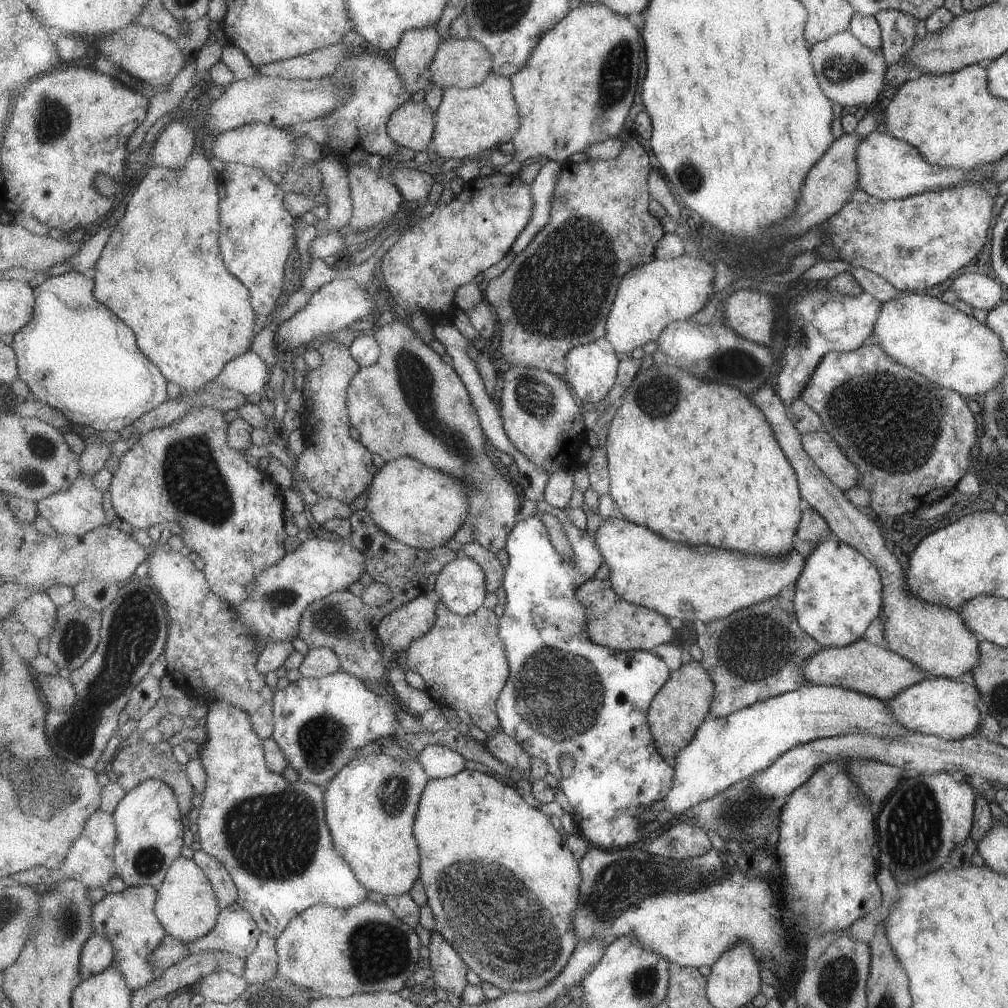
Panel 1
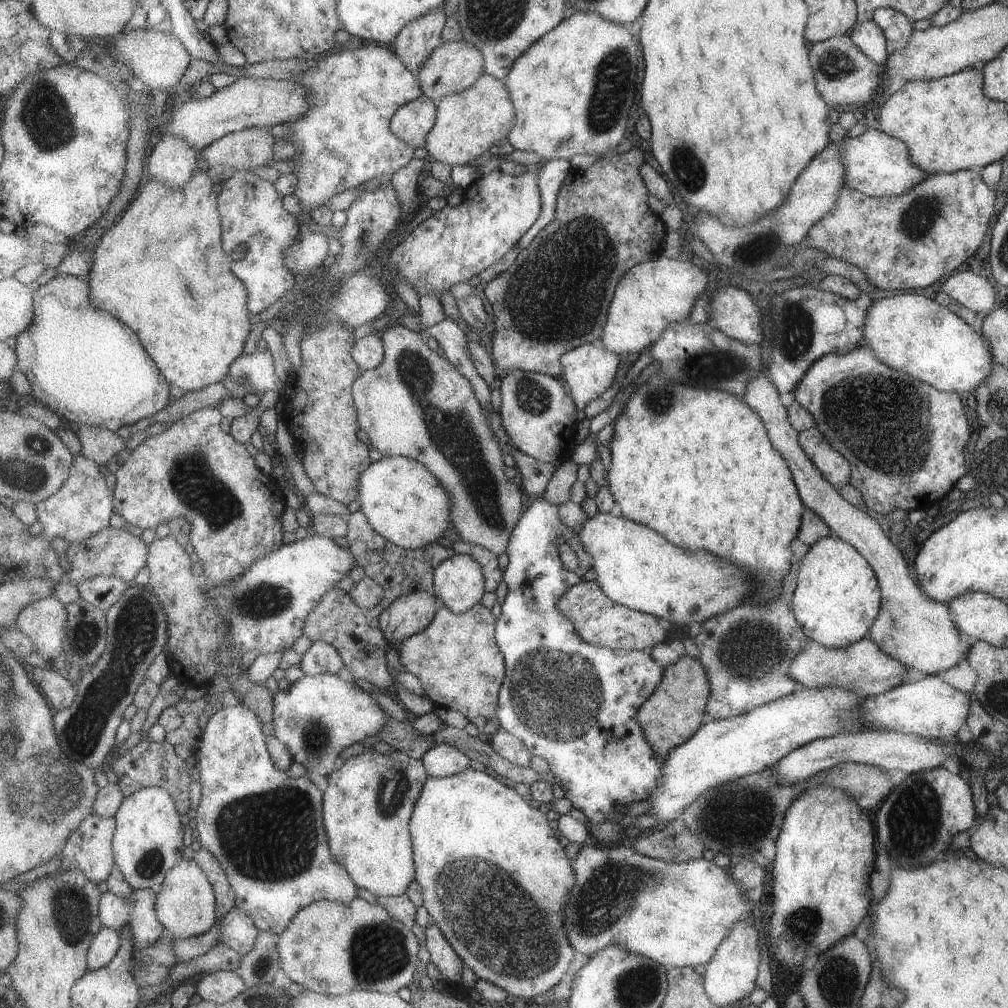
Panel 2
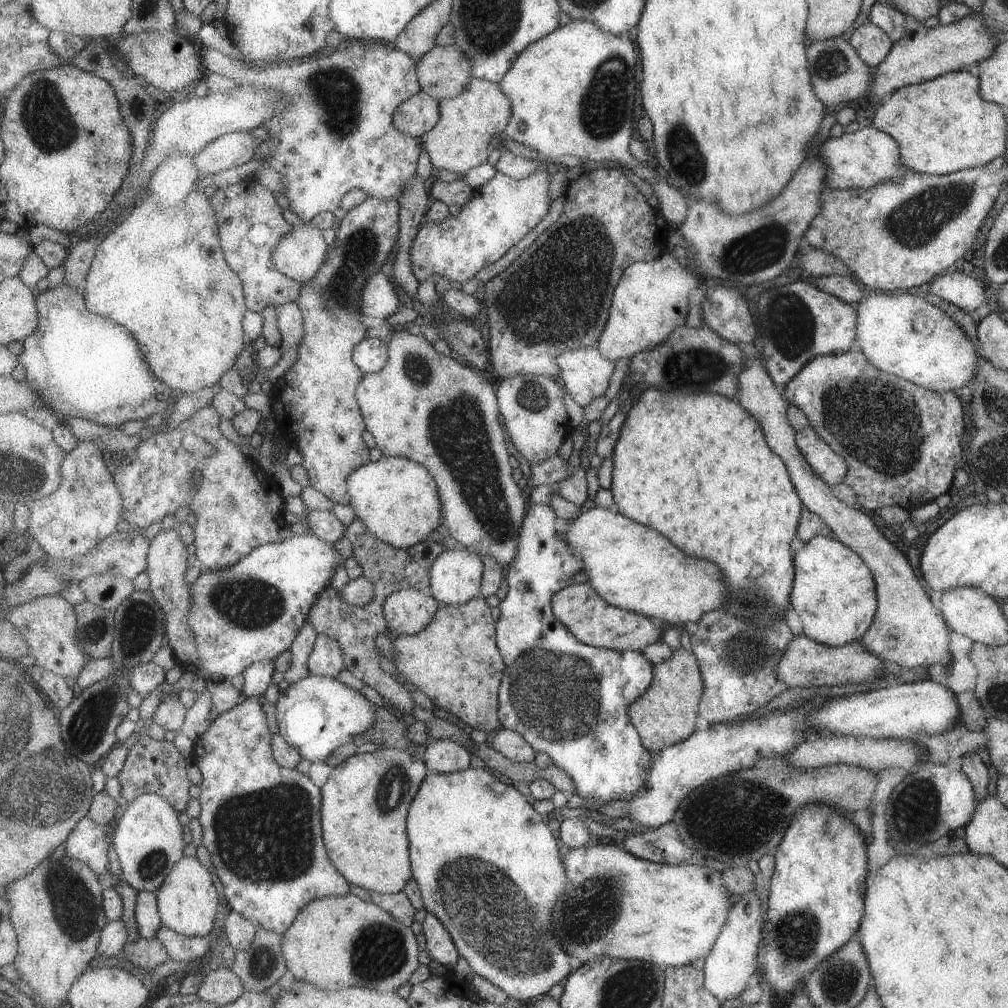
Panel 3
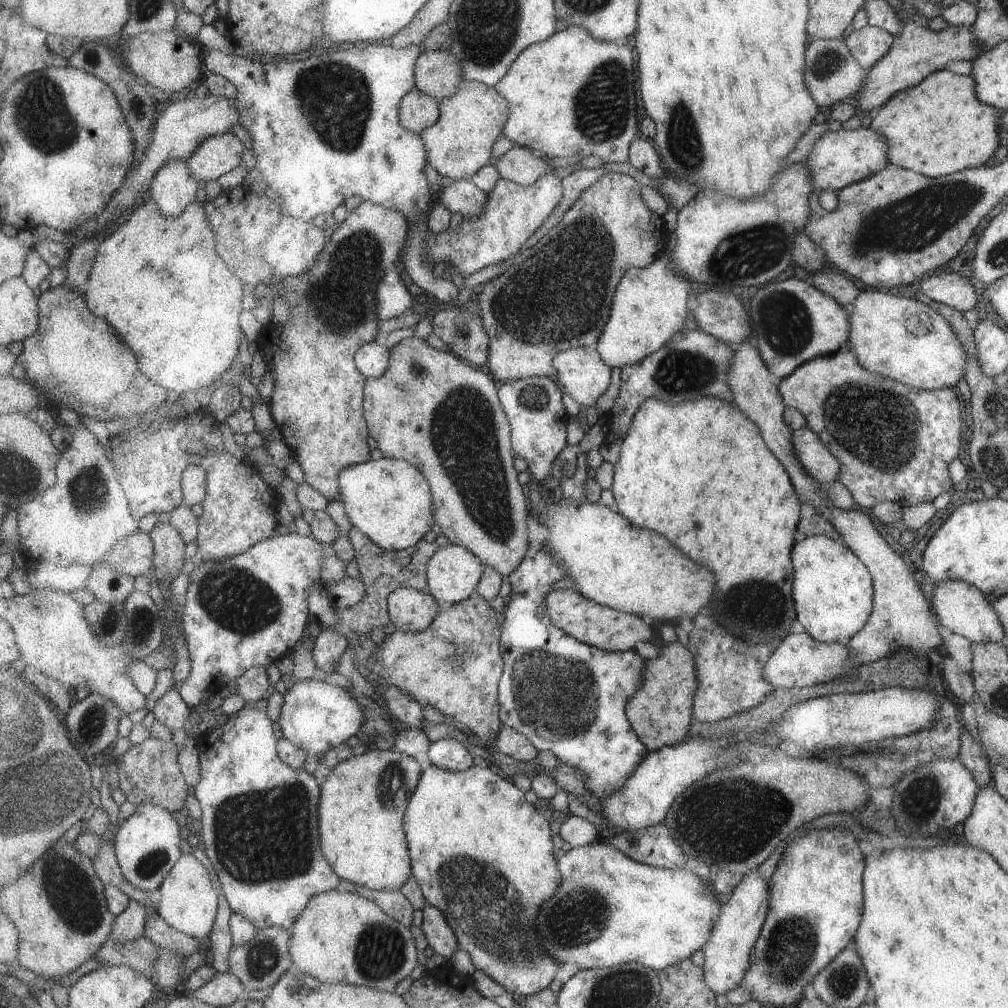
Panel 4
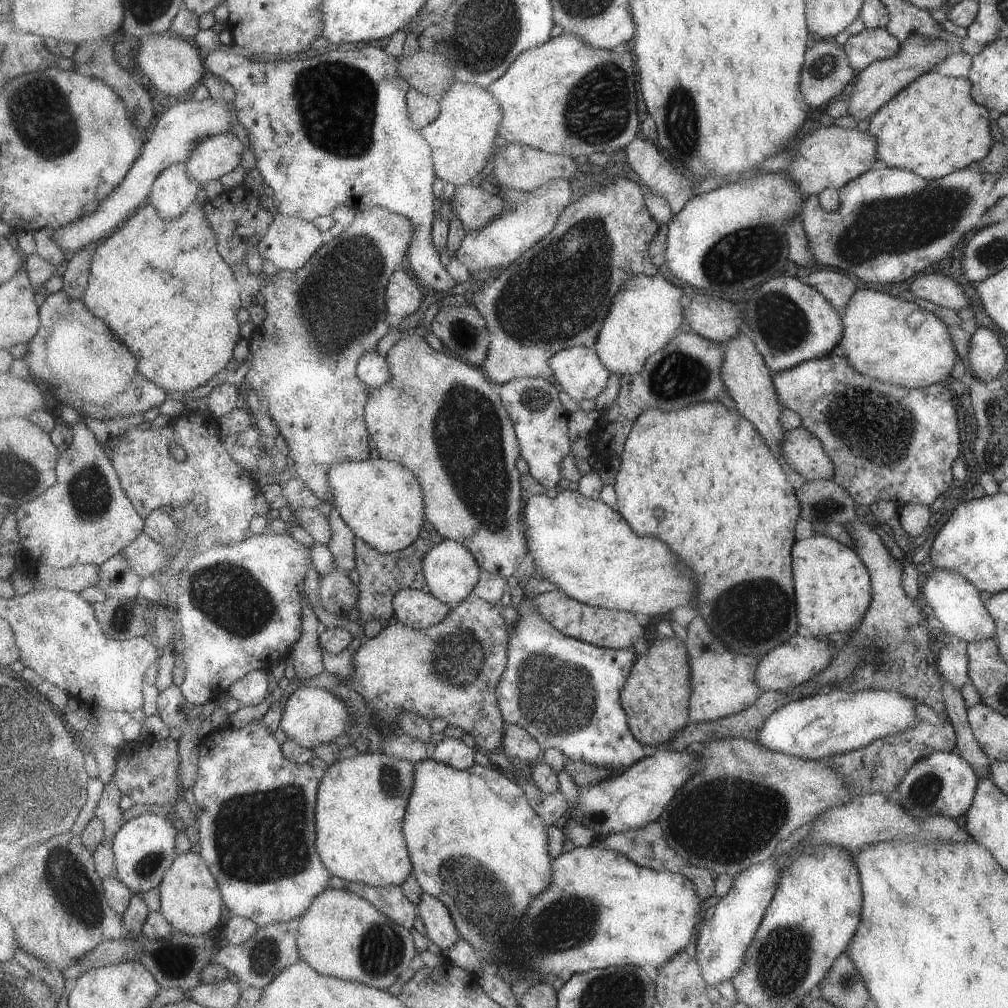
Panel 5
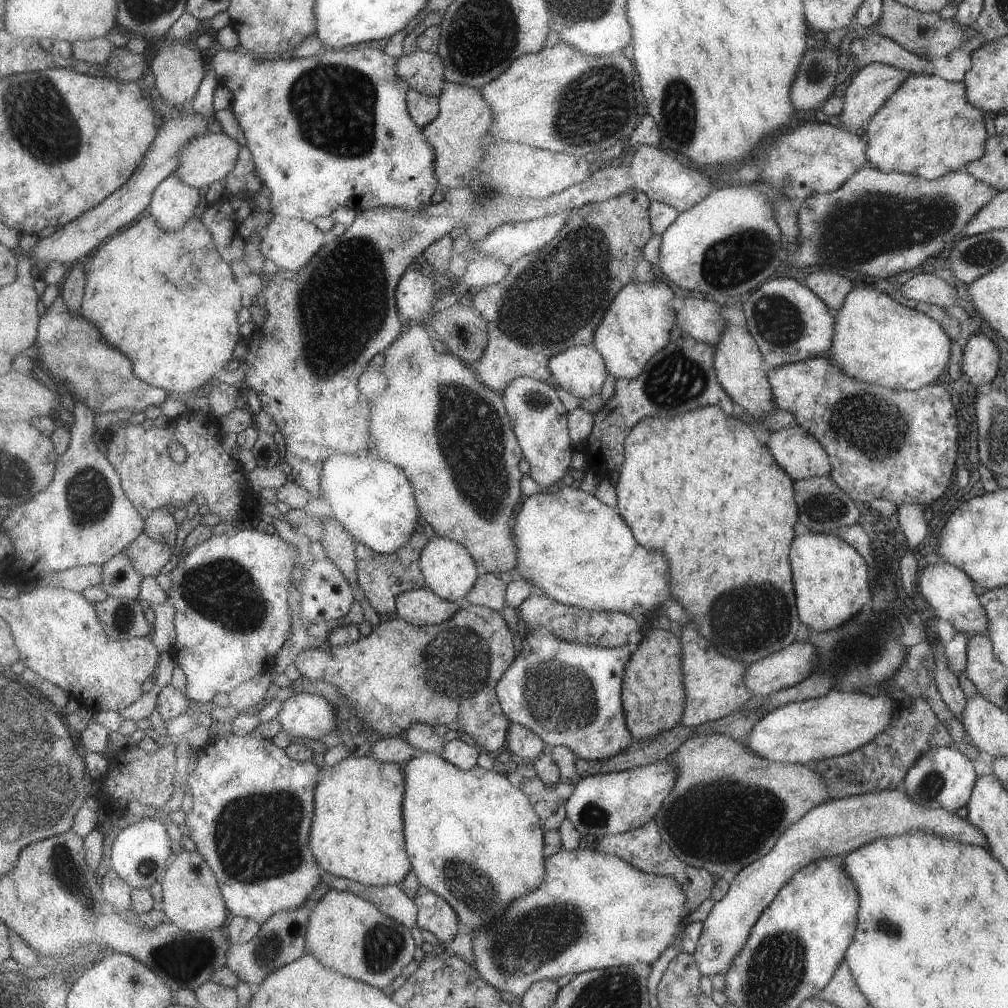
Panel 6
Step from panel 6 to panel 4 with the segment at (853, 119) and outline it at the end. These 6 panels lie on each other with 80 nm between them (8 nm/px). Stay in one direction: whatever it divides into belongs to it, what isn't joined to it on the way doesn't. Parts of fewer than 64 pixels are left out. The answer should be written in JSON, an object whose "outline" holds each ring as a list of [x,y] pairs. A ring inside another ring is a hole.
{"outline":[[[906,19],[903,30],[898,35],[894,36],[891,50],[886,56],[877,60],[871,66],[865,76],[863,88],[857,94],[857,99],[853,100],[854,109],[856,112],[863,112],[861,116],[869,113],[873,108],[881,107],[893,94],[916,86],[923,78],[929,74],[936,73],[944,69],[950,61],[969,60],[973,61],[977,54],[981,54],[982,50],[977,44],[977,40],[973,38],[972,30],[969,26],[948,26],[933,32],[928,28],[921,28],[911,19]]]}

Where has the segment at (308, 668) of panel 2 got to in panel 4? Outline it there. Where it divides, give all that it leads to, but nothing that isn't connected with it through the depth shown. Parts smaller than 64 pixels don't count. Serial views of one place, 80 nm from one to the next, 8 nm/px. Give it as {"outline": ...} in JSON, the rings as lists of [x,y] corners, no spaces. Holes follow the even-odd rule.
{"outline":[[[323,627],[315,643],[315,662],[319,666],[320,673],[335,673],[335,664],[339,664],[347,646],[349,646],[349,638],[345,634],[330,627]]]}

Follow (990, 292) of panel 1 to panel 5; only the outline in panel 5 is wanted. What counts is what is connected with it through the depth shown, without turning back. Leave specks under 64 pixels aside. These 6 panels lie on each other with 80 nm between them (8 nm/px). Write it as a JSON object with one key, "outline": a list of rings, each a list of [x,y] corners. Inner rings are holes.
{"outline":[[[917,274],[911,281],[911,294],[945,309],[959,310],[967,306],[963,288],[949,275]]]}

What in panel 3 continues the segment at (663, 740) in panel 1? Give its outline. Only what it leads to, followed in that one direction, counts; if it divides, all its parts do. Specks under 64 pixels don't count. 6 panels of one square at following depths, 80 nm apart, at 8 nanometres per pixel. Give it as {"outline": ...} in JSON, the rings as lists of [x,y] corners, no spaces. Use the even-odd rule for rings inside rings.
{"outline":[[[682,646],[672,652],[669,660],[655,664],[653,670],[656,672],[653,685],[632,705],[629,716],[644,746],[655,754],[661,753],[666,747],[684,742],[696,732],[701,698],[704,698],[704,679],[696,654]]]}

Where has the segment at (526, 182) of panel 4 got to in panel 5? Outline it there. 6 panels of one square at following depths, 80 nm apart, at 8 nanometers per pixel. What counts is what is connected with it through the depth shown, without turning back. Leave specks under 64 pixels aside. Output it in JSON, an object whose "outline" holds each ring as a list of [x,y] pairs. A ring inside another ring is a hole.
{"outline":[[[509,143],[493,156],[493,176],[495,176],[499,187],[521,190],[521,192],[533,192],[541,186],[549,186],[549,182],[557,180],[575,181],[574,174],[577,167],[581,167],[573,156],[552,154],[538,150],[533,146],[525,144]]]}

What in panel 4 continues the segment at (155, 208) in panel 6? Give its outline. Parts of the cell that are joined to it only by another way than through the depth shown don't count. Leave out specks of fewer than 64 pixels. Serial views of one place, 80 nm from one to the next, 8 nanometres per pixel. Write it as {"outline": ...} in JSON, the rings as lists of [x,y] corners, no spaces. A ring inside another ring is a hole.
{"outline":[[[171,160],[156,174],[150,194],[167,217],[179,217],[197,200],[202,187],[188,160]]]}

